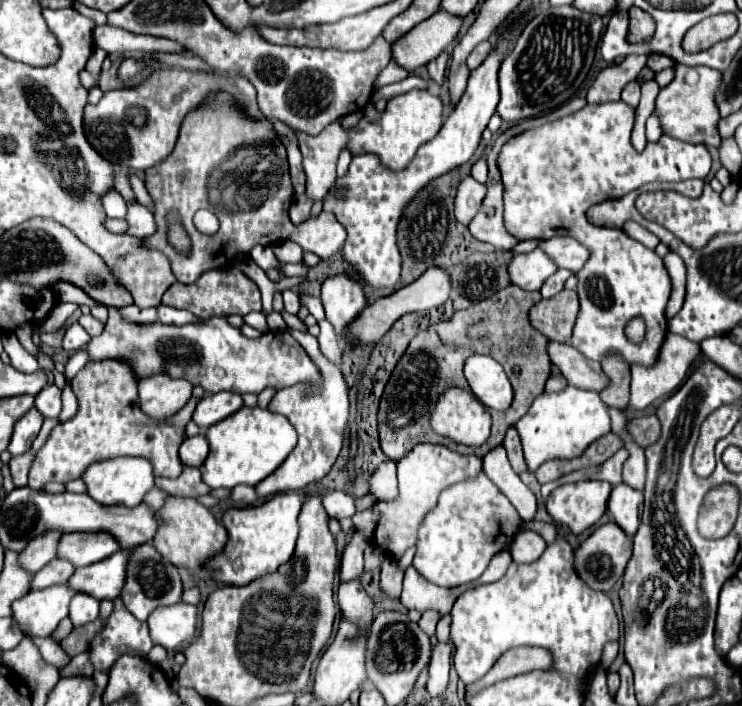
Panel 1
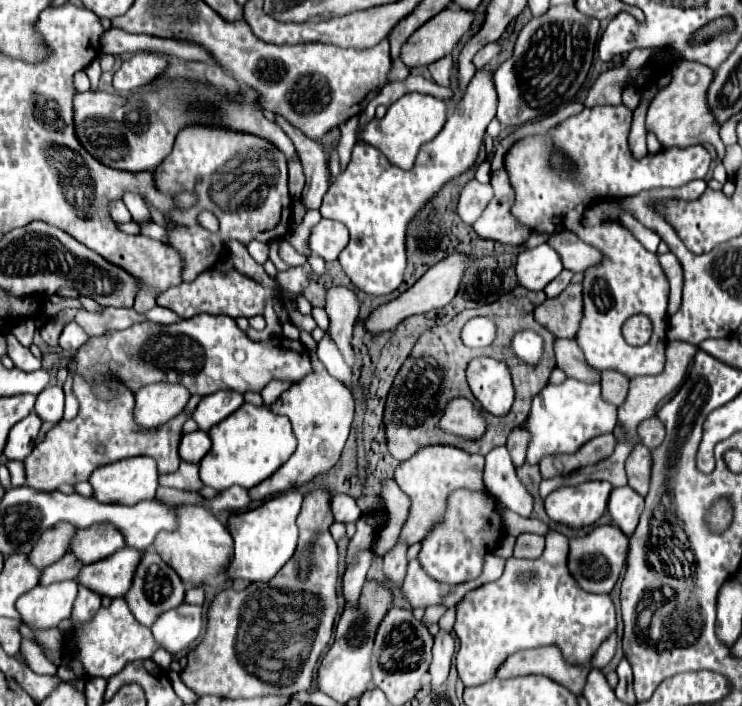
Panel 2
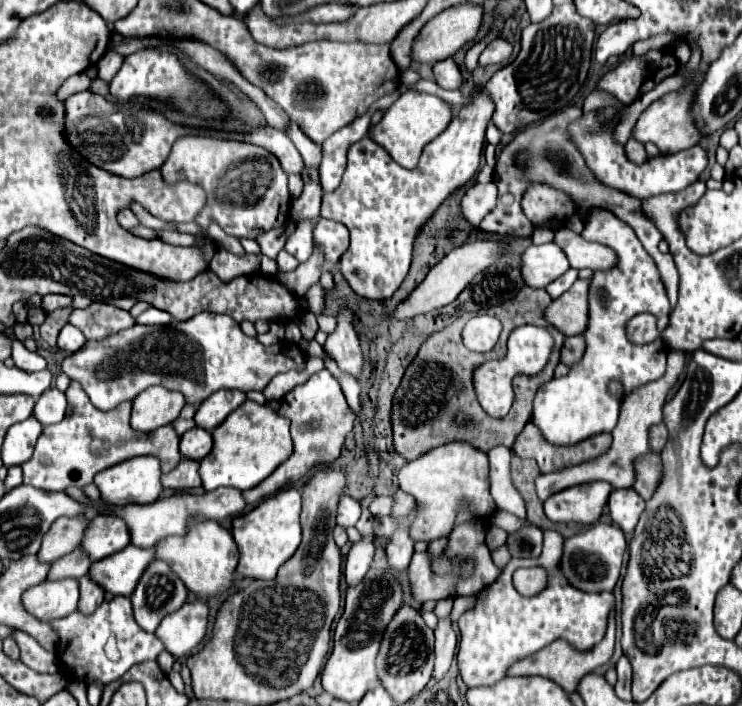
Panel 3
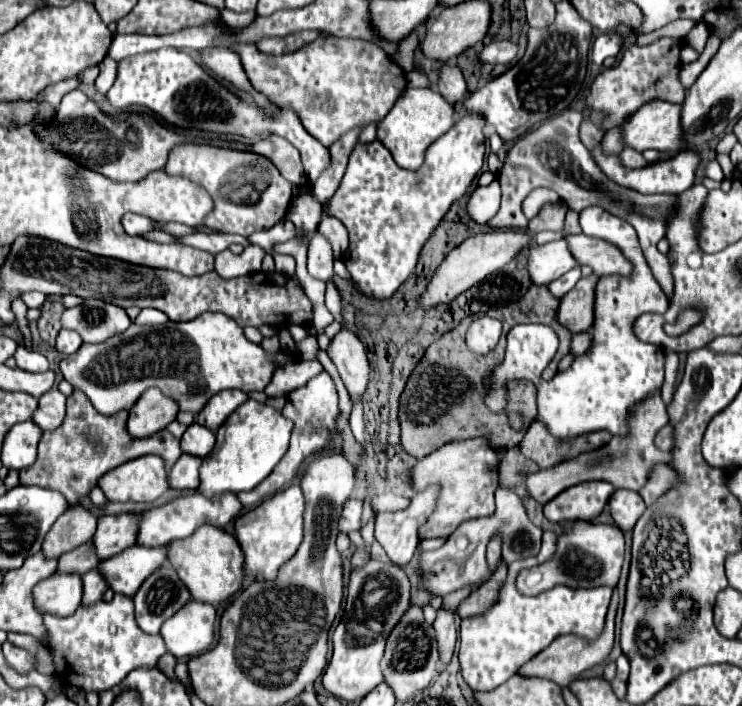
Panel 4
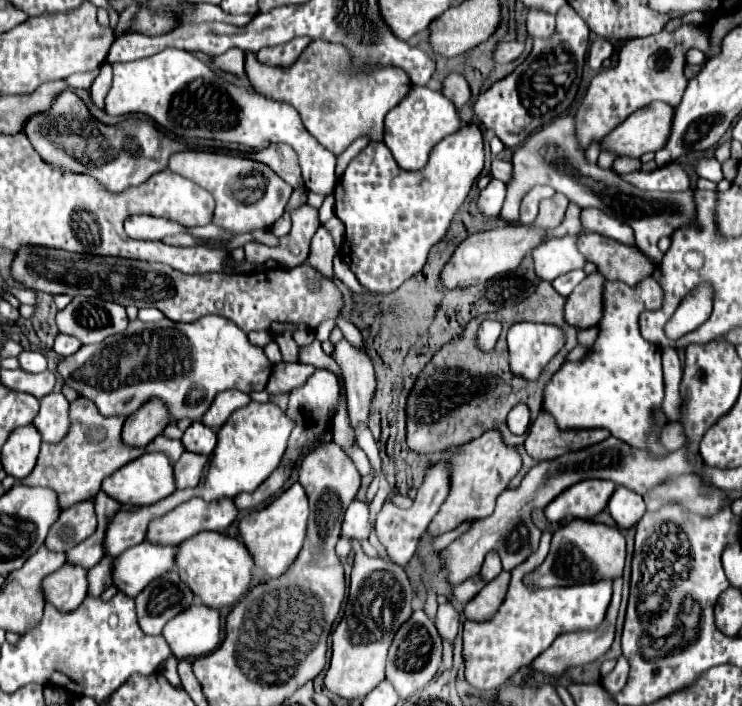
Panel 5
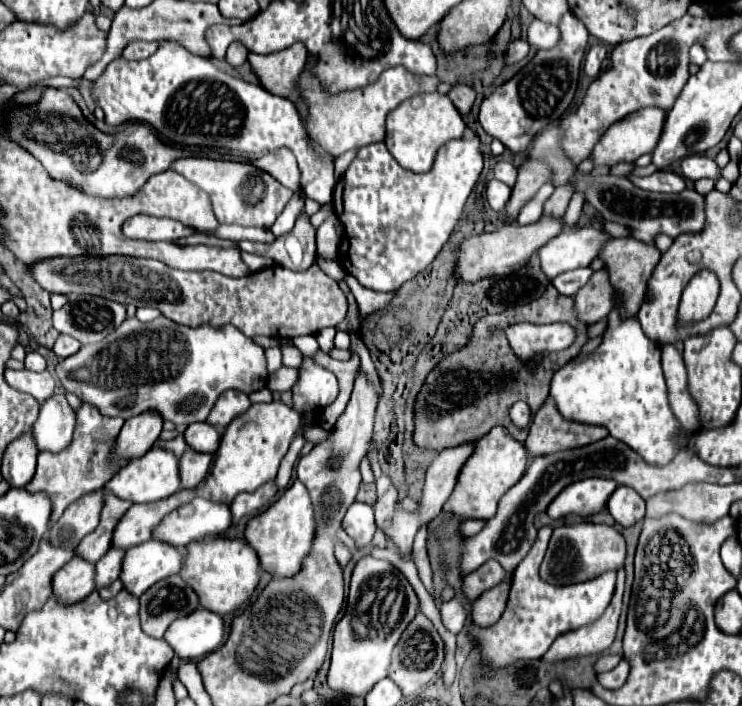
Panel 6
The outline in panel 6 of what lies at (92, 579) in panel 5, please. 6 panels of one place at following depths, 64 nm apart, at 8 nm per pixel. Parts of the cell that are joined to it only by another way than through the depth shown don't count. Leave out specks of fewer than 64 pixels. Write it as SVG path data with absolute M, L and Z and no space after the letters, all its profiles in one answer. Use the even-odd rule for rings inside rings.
M110 548L104 558L100 562L96 562L96 590L110 586L118 576L120 576L120 568L122 568L122 558L124 558L124 550L120 548Z

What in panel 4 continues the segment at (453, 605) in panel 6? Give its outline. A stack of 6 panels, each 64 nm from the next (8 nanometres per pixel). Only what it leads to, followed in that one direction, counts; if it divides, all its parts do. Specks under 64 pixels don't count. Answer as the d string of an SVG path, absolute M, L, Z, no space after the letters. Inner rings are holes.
M438 610L434 630L436 630L438 652L440 652L440 670L444 670L450 664L454 644L456 644L456 636L458 636L456 634L456 624L454 624L454 612Z

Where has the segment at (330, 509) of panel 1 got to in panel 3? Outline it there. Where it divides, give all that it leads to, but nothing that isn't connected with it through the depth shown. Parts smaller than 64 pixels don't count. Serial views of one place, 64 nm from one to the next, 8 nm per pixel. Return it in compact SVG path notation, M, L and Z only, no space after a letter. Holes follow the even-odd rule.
M342 496L340 502L338 502L338 516L336 516L338 524L348 528L348 526L354 526L358 522L358 518L360 518L360 504L358 504L358 500L354 500L350 496Z

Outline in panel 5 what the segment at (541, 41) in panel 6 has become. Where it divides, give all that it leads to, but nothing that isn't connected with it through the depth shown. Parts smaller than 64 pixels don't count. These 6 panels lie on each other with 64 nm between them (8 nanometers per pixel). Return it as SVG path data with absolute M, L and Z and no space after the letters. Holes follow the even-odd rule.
M528 8L528 34L538 38L548 38L554 32L554 16L540 10L540 8Z

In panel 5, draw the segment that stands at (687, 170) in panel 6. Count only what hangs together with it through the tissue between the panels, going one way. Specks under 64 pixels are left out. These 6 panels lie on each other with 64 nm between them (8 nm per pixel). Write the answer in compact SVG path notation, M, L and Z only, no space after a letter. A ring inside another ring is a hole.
M704 158L700 162L696 162L696 172L700 178L712 180L712 182L720 182L722 180L722 170L720 170L720 162L716 158Z

